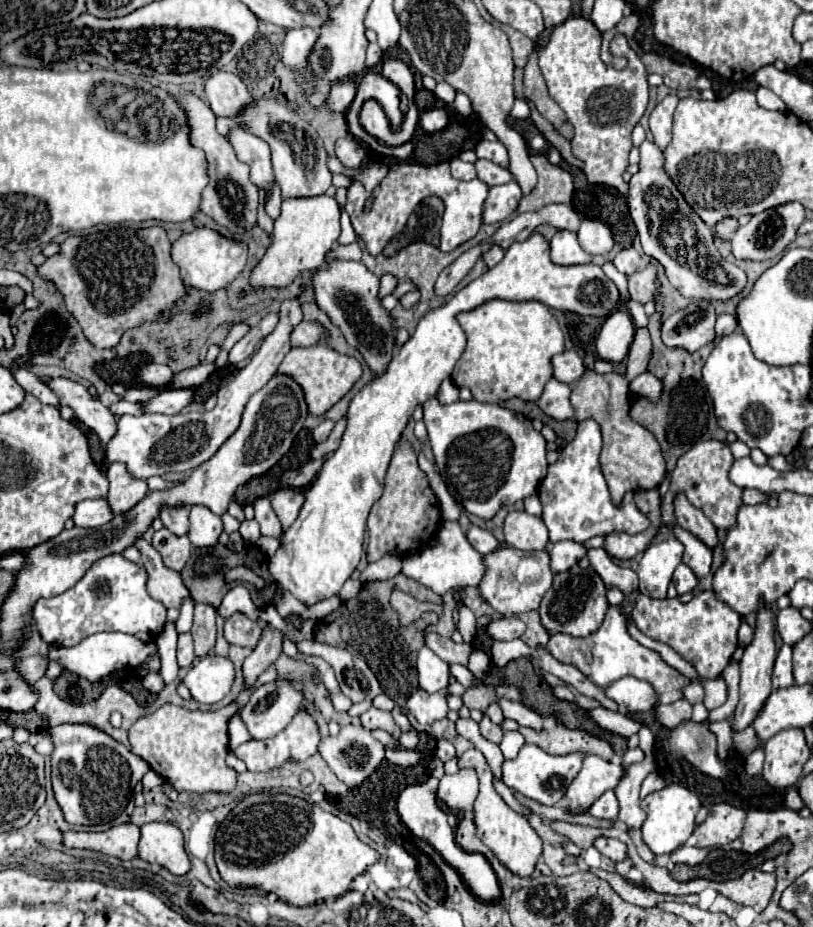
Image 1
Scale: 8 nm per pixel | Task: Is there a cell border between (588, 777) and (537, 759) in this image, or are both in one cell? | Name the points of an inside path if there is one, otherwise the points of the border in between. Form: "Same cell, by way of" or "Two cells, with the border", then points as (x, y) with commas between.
Two cells, with the border (565, 800), (566, 791), (581, 771), (586, 755)

